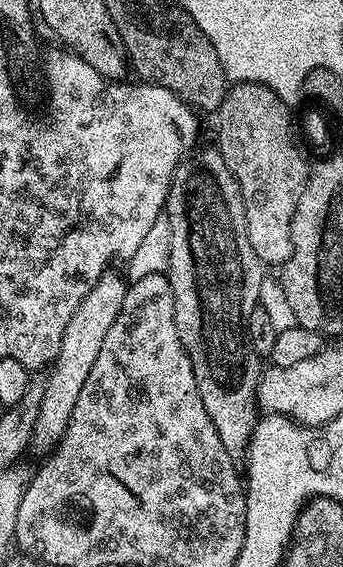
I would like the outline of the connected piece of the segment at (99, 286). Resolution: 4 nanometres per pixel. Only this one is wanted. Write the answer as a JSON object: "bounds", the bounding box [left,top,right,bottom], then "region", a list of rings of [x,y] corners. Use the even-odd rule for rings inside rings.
{"bounds":[32,269,126,453],"region":[[[110,269],[99,277],[99,281],[91,289],[87,297],[75,309],[75,317],[63,331],[63,341],[59,345],[59,353],[54,357],[47,373],[43,401],[39,403],[39,413],[35,421],[32,450],[49,453],[56,448],[65,435],[67,425],[71,421],[71,413],[75,409],[75,401],[79,401],[79,393],[87,382],[87,373],[91,373],[91,365],[95,365],[95,357],[99,357],[99,349],[107,338],[107,329],[115,325],[115,317],[119,317],[119,309],[123,309],[126,280]]]}

